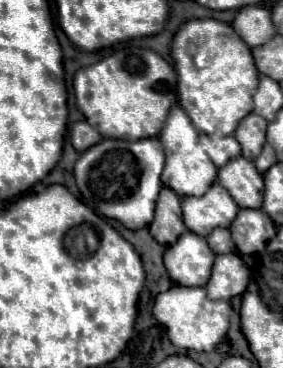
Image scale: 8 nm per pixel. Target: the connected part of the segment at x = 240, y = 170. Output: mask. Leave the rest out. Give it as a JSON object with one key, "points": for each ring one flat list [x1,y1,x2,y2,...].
{"points":[[239,156,239,158,227,162,225,166,219,168,217,182,221,186,227,186,227,192,231,194,231,198,235,198,235,202,239,202,239,208,261,208,261,204,263,204,263,178,257,172,253,160]]}

